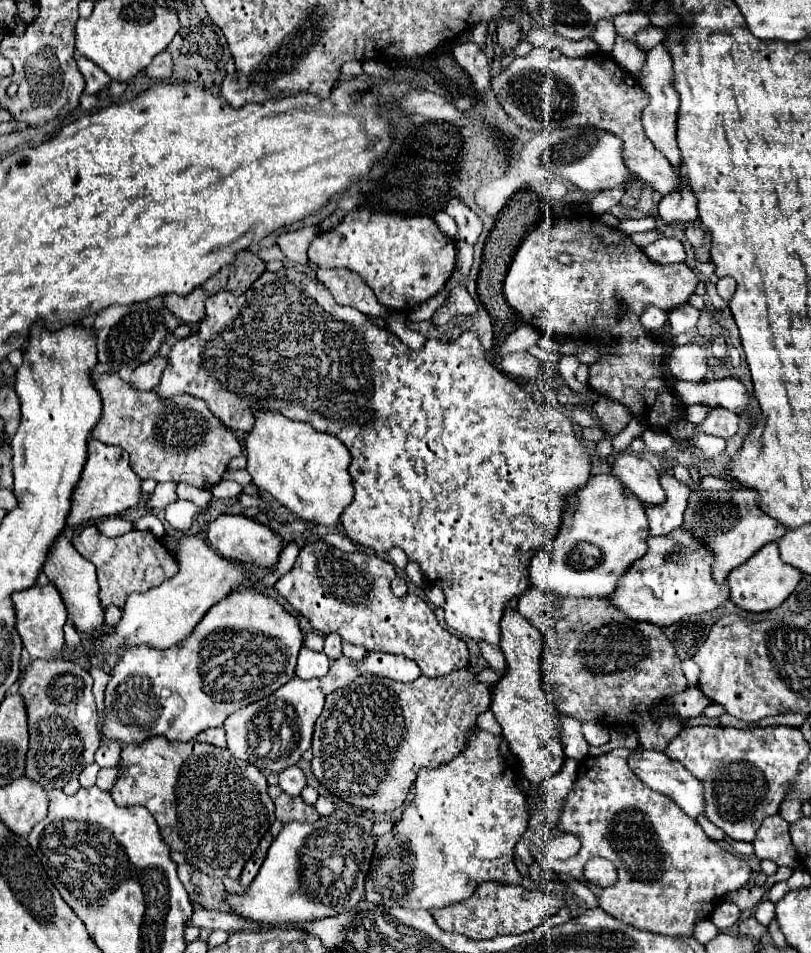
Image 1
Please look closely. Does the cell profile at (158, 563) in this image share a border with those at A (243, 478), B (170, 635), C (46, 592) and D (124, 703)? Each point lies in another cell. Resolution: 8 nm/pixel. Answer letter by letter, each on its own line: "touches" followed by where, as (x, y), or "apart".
A: apart
B: touches (157, 585)
C: apart
D: apart

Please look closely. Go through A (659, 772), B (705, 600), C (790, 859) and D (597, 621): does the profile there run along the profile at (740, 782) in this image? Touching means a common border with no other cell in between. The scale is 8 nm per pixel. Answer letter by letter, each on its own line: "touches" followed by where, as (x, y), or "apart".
A: touches (690, 773)
B: apart
C: touches (760, 824)
D: touches (672, 738)

